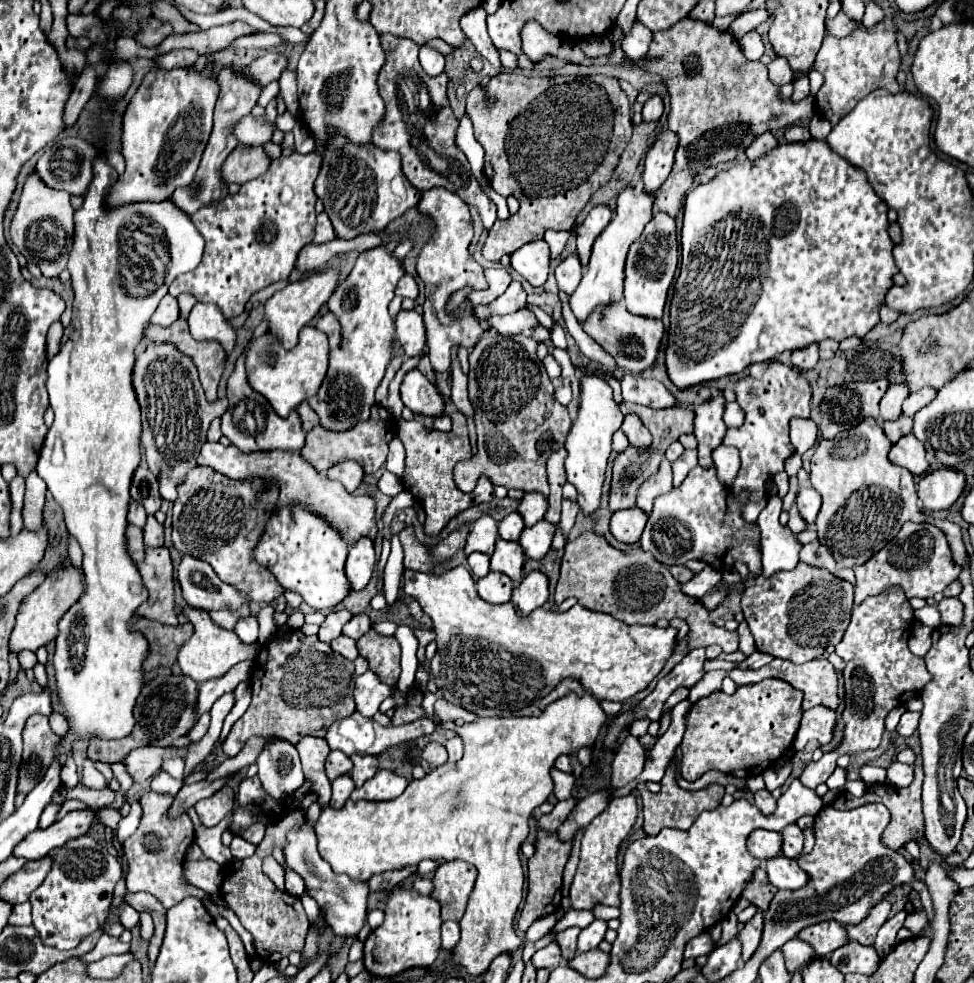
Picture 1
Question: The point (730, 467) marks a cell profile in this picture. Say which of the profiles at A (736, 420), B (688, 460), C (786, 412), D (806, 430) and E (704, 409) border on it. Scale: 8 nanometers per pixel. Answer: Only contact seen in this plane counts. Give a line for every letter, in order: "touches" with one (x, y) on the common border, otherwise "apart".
A: apart
B: apart
C: touches (739, 461)
D: apart
E: touches (712, 453)

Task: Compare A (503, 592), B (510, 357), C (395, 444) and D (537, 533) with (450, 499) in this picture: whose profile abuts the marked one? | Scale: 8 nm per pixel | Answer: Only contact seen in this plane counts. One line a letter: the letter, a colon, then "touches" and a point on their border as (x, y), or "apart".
A: apart
B: touches (476, 481)
C: touches (405, 456)
D: apart

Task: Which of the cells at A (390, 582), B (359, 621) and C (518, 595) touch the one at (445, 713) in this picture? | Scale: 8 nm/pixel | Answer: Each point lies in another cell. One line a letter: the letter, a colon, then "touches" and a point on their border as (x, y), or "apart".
A: apart
B: apart
C: apart

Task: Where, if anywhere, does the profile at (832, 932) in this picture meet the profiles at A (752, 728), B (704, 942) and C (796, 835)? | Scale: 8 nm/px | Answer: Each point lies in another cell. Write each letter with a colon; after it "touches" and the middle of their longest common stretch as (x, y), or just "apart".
A: apart
B: apart
C: apart

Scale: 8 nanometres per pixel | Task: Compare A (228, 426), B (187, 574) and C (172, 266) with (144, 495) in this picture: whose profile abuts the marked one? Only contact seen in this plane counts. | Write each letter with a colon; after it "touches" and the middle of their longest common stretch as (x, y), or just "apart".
A: apart
B: apart
C: touches (131, 479)

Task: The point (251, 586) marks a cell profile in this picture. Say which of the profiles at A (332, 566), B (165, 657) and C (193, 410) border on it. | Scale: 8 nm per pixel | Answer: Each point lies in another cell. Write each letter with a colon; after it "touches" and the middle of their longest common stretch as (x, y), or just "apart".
A: touches (261, 563)
B: apart
C: touches (181, 482)

